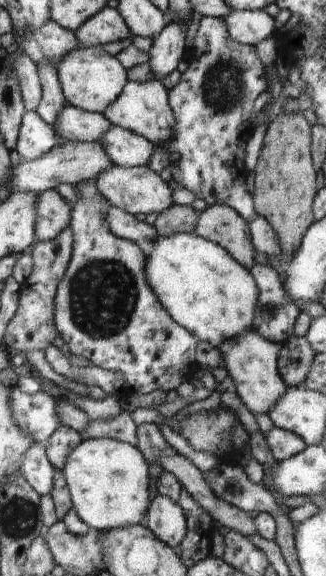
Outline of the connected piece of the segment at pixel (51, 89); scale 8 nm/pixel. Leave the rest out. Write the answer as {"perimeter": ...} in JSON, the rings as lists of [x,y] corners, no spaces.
{"perimeter":[[[37,63],[37,66],[42,86],[42,99],[35,111],[46,123],[53,126],[56,132],[56,120],[60,117],[61,109],[67,105],[67,99],[64,97],[55,67],[48,63]]]}

